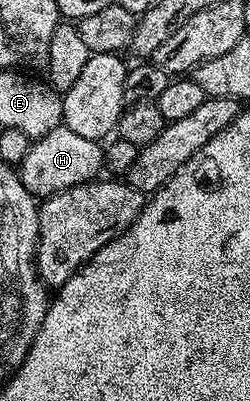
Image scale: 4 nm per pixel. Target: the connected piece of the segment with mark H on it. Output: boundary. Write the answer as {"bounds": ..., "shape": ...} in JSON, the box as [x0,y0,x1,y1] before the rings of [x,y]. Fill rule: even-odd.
{"bounds":[18,126,103,198],"shape":[[[60,126],[49,130],[32,143],[29,154],[25,154],[18,170],[21,182],[25,182],[25,190],[29,190],[37,198],[46,198],[66,188],[96,179],[103,167],[103,148],[100,141],[81,138],[81,134],[73,134],[73,130]]]}

